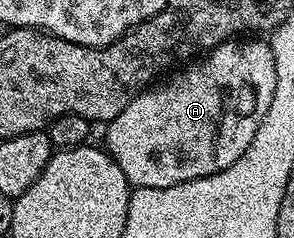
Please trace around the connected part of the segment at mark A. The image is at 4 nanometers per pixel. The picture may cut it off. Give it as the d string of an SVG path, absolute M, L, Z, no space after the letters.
M244 40L223 42L220 46L207 51L203 57L196 60L201 60L201 62L193 61L191 63L193 66L189 70L184 70L181 74L173 73L171 76L168 76L173 76L173 78L165 77L163 80L149 86L148 89L140 91L139 96L134 100L130 100L130 104L126 104L126 108L122 108L122 112L118 112L118 116L114 116L111 122L107 123L105 130L108 131L104 134L105 143L103 142L103 145L106 147L108 155L118 164L118 168L122 168L129 187L170 188L174 184L198 180L202 176L210 176L214 172L222 172L226 168L230 168L230 164L234 164L234 160L238 160L238 156L242 156L242 152L246 152L246 148L250 148L250 140L254 140L254 132L258 132L258 124L262 124L262 116L266 116L266 108L270 108L270 100L274 100L276 69L274 68L274 52L267 41L240 41Z

